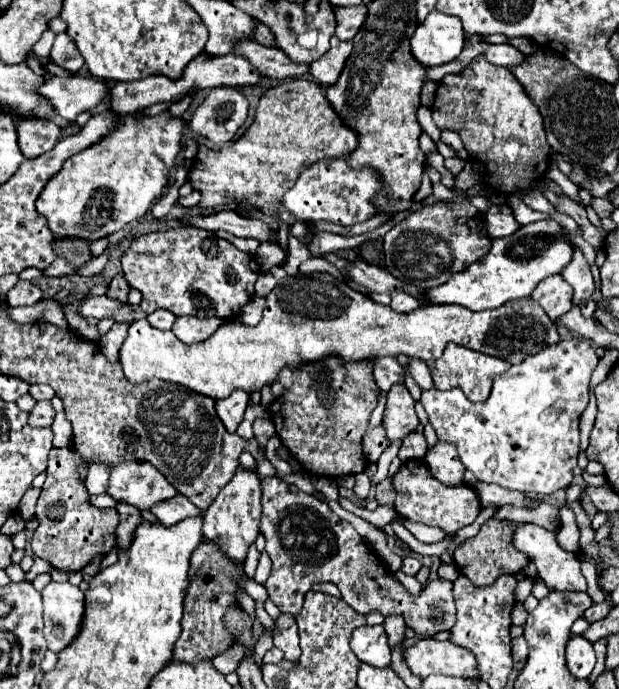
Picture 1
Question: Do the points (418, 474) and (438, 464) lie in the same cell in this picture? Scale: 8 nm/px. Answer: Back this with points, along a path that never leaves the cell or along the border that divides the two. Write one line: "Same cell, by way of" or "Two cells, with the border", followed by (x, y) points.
Two cells, with the border (423, 459), (423, 462), (427, 464), (428, 469), (431, 471), (431, 474), (444, 485), (458, 486), (459, 484), (464, 483)

